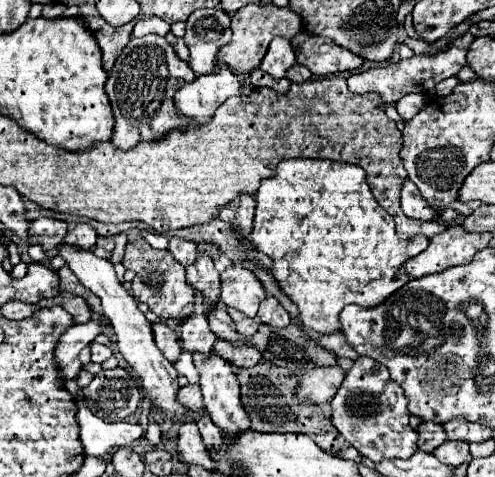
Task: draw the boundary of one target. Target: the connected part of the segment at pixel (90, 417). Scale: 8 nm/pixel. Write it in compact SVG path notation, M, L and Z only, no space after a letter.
M86 399L78 401L78 425L80 425L80 441L86 455L106 457L120 447L128 447L132 441L144 435L144 429L136 423L114 421L106 423L98 415L88 409Z

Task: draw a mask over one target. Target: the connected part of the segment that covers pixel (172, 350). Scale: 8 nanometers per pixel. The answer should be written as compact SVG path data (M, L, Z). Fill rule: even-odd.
M152 323L152 331L154 331L154 341L156 341L158 349L164 353L164 357L170 363L176 363L180 353L182 353L178 335L168 325L164 325L164 323Z

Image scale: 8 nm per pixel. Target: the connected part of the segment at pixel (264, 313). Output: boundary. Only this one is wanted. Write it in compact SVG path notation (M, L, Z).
M268 295L262 303L260 303L260 311L258 311L258 319L262 323L268 323L272 327L286 327L290 323L290 315L288 311L278 303L278 299L274 299L272 295Z

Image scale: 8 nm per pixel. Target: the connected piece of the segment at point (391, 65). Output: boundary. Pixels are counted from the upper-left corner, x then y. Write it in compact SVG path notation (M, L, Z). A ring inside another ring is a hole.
M448 47L444 51L432 53L432 55L412 55L410 59L400 59L400 61L388 61L388 63L374 63L368 71L354 73L348 77L348 87L352 93L368 93L376 91L382 95L384 103L396 103L402 95L406 93L428 93L434 85L440 81L456 75L462 67L466 65L466 51Z

